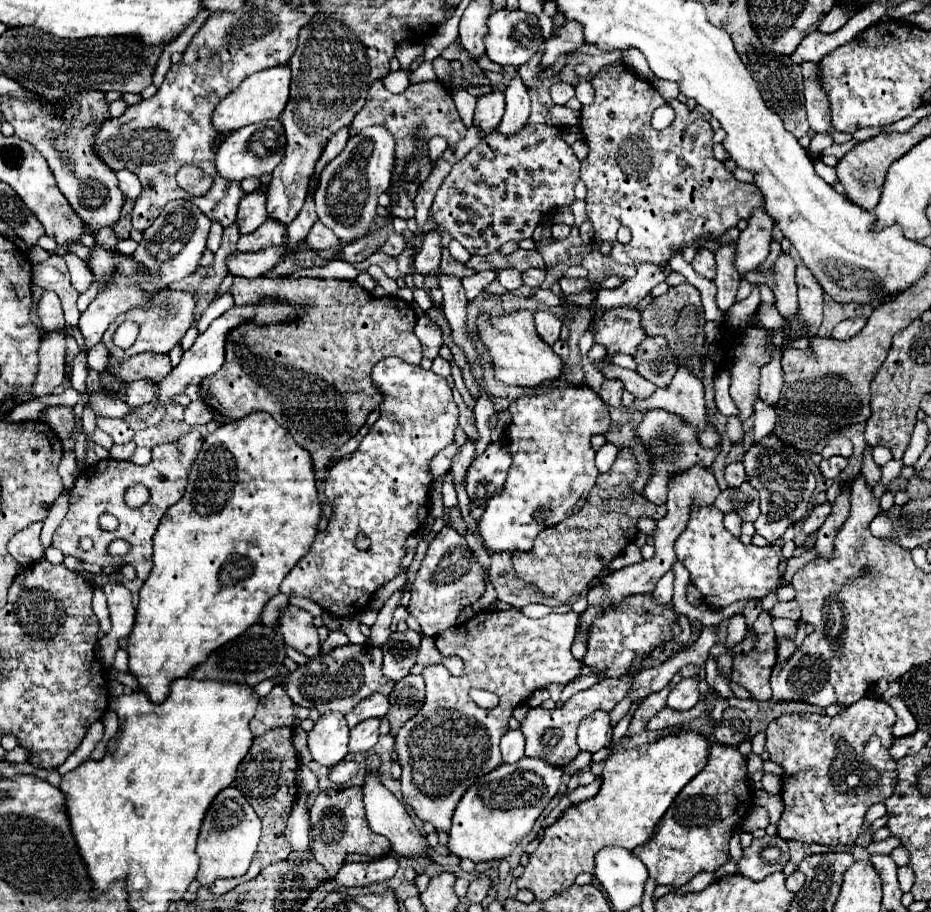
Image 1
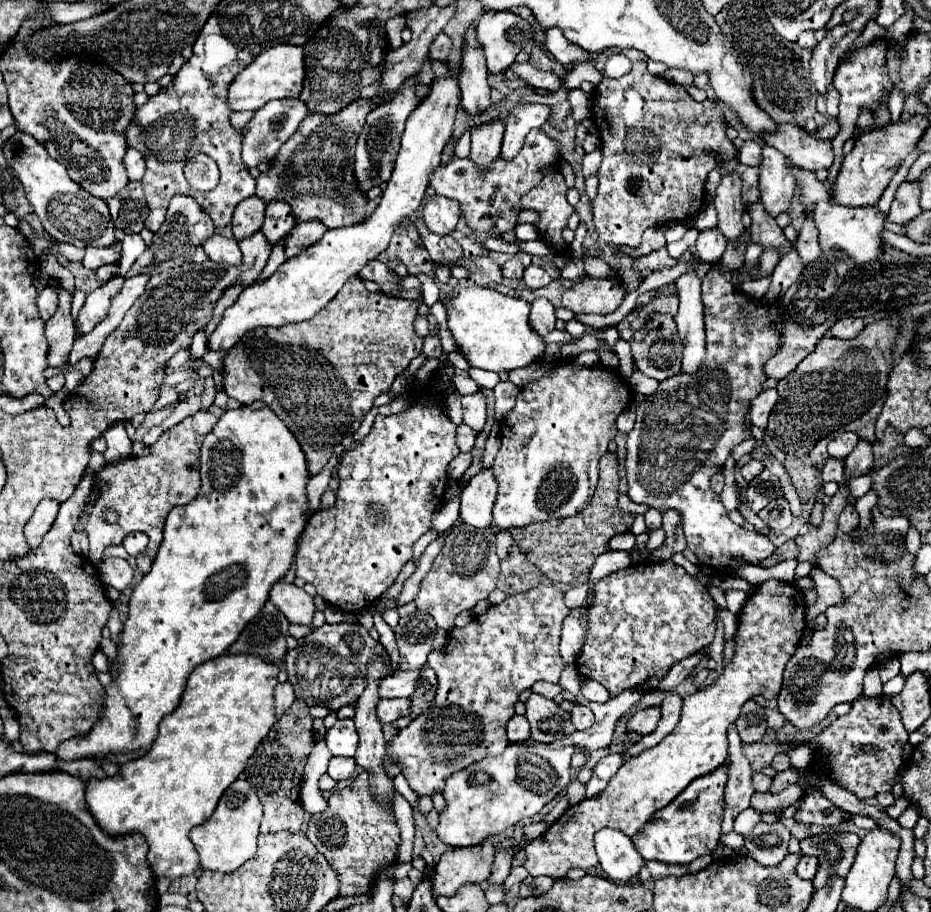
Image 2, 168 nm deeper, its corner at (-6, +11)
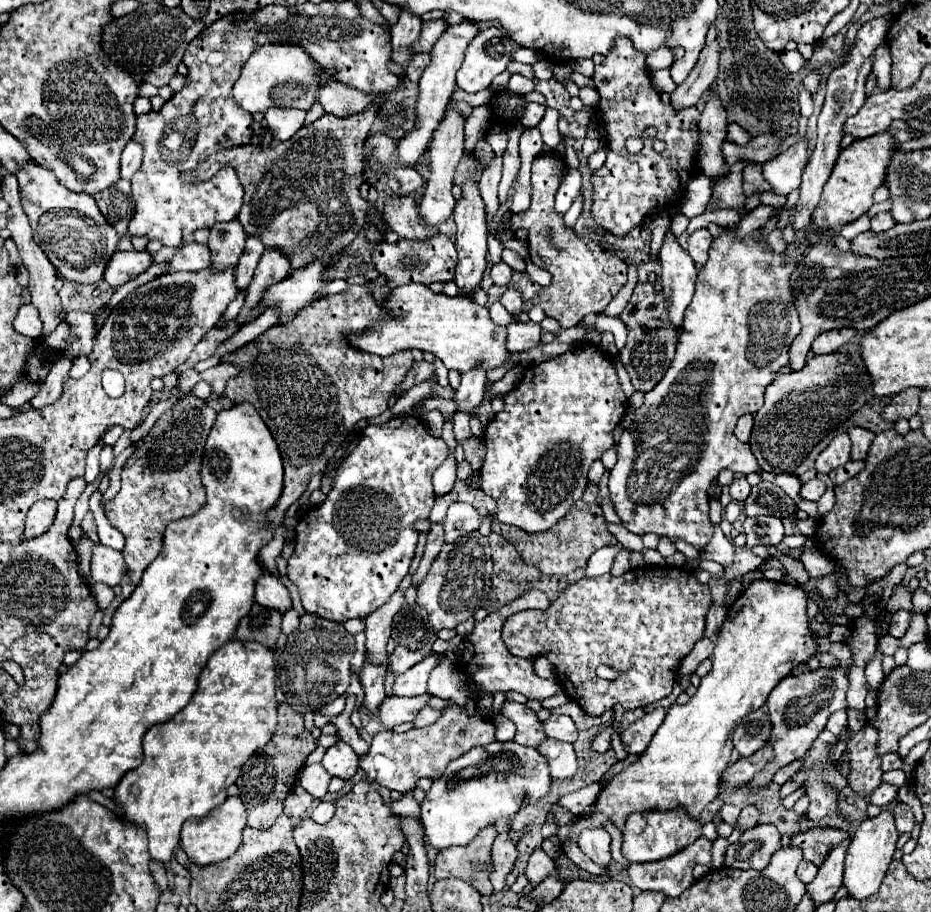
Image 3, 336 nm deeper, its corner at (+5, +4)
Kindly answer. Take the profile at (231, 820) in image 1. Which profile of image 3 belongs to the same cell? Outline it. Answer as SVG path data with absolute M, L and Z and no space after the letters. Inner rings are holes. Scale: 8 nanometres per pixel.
M229 796L221 806L211 810L207 816L197 820L187 820L181 830L181 848L187 852L191 862L197 866L207 866L233 856L241 844L241 832L247 824L247 810L239 796Z

